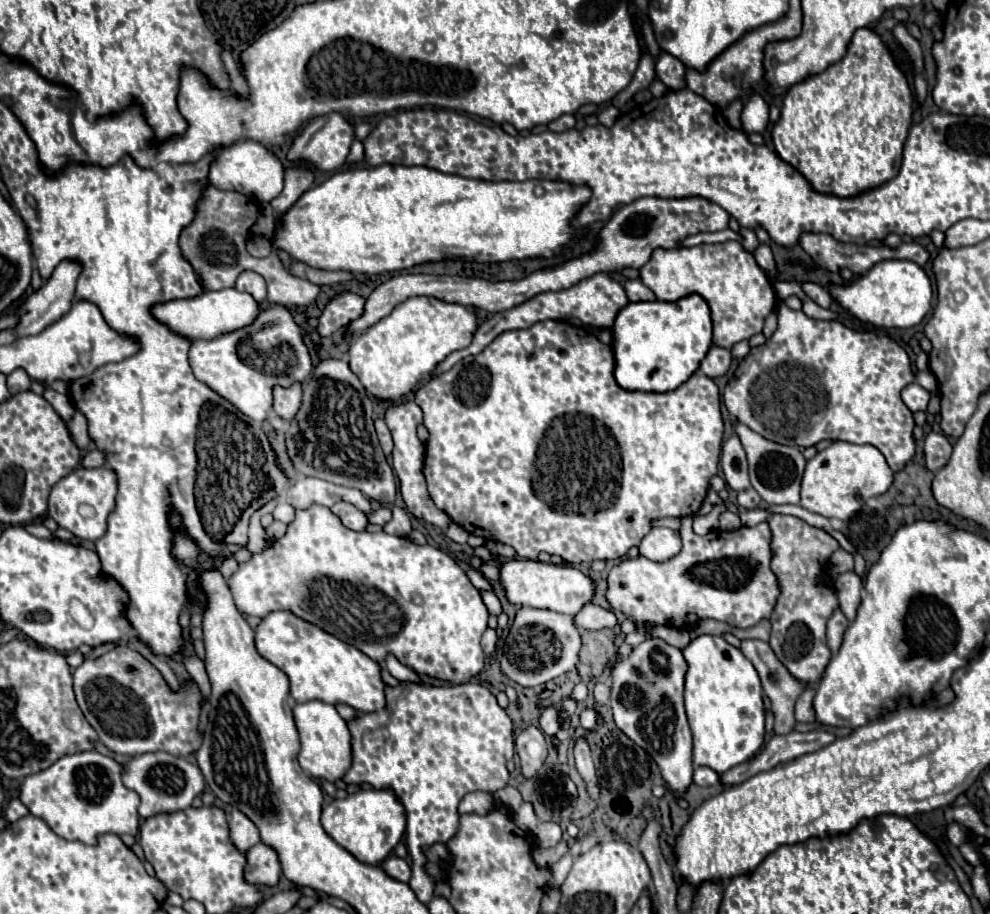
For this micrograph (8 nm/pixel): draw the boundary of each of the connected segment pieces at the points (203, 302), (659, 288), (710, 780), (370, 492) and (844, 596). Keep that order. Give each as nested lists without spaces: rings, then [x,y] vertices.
[[[224,288],[218,292],[204,292],[202,296],[196,296],[192,300],[172,300],[166,304],[158,304],[152,308],[152,314],[182,336],[188,336],[192,340],[196,338],[210,340],[218,334],[248,326],[258,314],[258,304],[246,292],[238,292],[236,288]]]
[[[740,242],[700,244],[694,248],[658,248],[648,264],[640,268],[640,280],[656,294],[658,300],[676,302],[690,294],[700,294],[712,312],[714,336],[712,344],[730,350],[736,342],[750,340],[764,328],[766,316],[772,312],[776,292],[762,274],[754,256]]]
[[[706,766],[694,768],[694,784],[698,786],[712,786],[718,782],[718,774]]]
[[[326,358],[314,368],[304,386],[302,408],[290,422],[286,446],[296,470],[306,476],[358,488],[364,496],[382,504],[392,504],[396,498],[394,474],[374,430],[372,400],[344,360]]]
[[[846,572],[838,576],[836,592],[838,592],[840,608],[848,620],[854,620],[856,616],[860,604],[860,590],[862,590],[862,578],[856,572]]]

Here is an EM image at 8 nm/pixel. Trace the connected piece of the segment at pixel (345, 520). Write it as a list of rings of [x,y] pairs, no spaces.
[[[336,502],[332,508],[330,508],[338,518],[340,522],[350,528],[350,530],[364,530],[366,528],[366,514],[362,514],[356,506],[348,504],[348,502]]]

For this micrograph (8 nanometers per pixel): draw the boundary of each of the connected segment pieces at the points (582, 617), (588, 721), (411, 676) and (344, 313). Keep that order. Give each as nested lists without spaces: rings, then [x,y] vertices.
[[[586,604],[576,614],[576,626],[582,630],[602,630],[602,628],[614,628],[618,624],[616,614],[608,608],[600,608],[596,604]]]
[[[584,708],[580,714],[580,726],[586,732],[596,732],[598,730],[598,722],[600,722],[600,712],[596,708]]]
[[[388,654],[388,656],[386,656],[386,670],[388,670],[394,678],[398,678],[398,680],[406,680],[406,682],[420,682],[418,674],[416,674],[414,670],[410,670],[408,666],[400,664],[400,662],[396,660],[396,656],[392,656],[392,654]]]
[[[342,294],[336,296],[334,300],[328,302],[326,310],[320,316],[320,324],[318,324],[318,334],[322,338],[332,336],[336,330],[340,330],[344,324],[350,324],[350,314],[354,314],[354,320],[360,318],[364,314],[364,300],[356,294]]]

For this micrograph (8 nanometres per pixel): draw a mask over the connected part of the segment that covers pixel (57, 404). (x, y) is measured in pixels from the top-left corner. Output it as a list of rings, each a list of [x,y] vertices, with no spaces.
[[[46,388],[44,390],[44,396],[46,396],[46,400],[52,404],[52,408],[56,408],[56,412],[68,422],[70,420],[70,416],[76,412],[74,410],[74,404],[70,402],[70,398],[66,396],[66,394],[58,394],[58,392],[54,392],[52,388]]]

